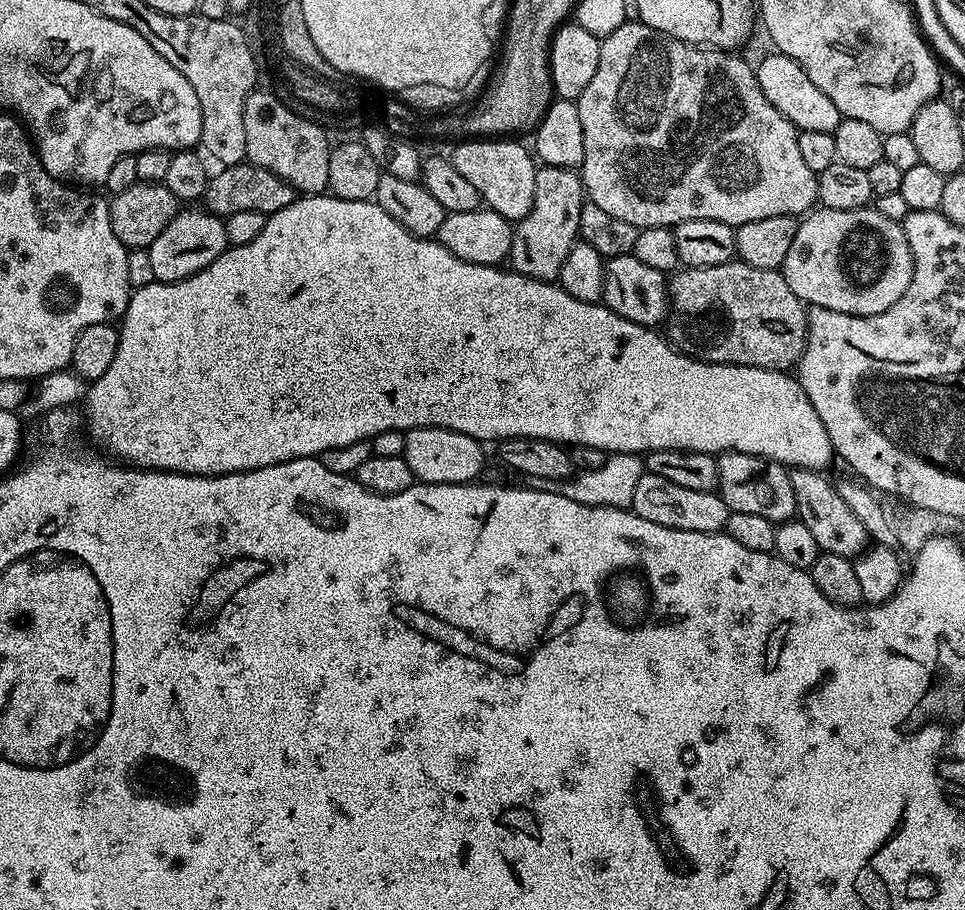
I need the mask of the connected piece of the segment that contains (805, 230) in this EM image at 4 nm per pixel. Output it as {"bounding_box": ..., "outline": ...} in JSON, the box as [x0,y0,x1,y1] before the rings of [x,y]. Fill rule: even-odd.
{"bounding_box":[782,206,912,316],"outline":[[[820,206],[797,223],[794,242],[790,242],[782,271],[790,290],[794,290],[805,305],[838,310],[851,316],[873,316],[882,314],[882,310],[890,310],[890,306],[906,294],[906,286],[910,286],[912,277],[912,251],[903,223],[886,218],[886,214],[874,206],[858,210],[830,210]]]}

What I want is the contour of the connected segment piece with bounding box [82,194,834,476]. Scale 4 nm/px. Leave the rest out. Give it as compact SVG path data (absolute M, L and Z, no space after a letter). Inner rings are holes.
M317 194L314 196L301 195L290 206L282 210L271 213L265 219L262 226L262 234L254 238L254 242L246 242L246 246L230 246L206 270L194 274L185 280L179 280L173 284L162 284L159 282L147 282L140 289L133 291L128 297L128 305L122 317L122 323L119 325L119 340L117 342L117 353L114 354L114 360L110 368L96 381L89 383L86 388L86 395L82 401L84 407L83 415L86 417L86 432L89 432L102 447L103 451L109 457L119 458L129 465L138 468L147 468L149 470L163 470L166 472L185 472L191 476L225 476L228 472L249 472L255 468L265 468L271 464L281 464L287 460L296 460L300 456L319 457L320 453L330 450L334 446L350 446L350 442L359 440L371 441L372 438L383 431L407 430L410 428L450 428L458 430L464 434L470 434L476 440L481 442L499 442L510 438L511 436L530 436L532 438L542 438L543 440L552 440L556 444L565 446L594 446L601 448L605 454L613 452L634 452L637 454L647 454L654 450L694 450L695 452L711 452L713 454L723 454L725 452L745 452L755 456L764 456L768 460L776 460L779 464L785 466L795 466L798 468L815 468L817 470L827 469L827 464L834 460L832 443L826 434L826 426L822 426L822 418L810 406L810 398L800 389L799 380L791 375L782 372L771 372L765 368L751 368L750 366L738 366L737 364L707 364L705 360L695 360L693 356L686 356L679 352L677 348L672 347L663 335L656 333L655 327L638 322L630 322L614 310L604 307L603 303L597 302L587 304L561 288L559 283L549 282L546 280L535 280L529 276L523 276L513 272L504 266L493 266L491 264L475 264L466 262L458 258L446 246L442 246L439 240L435 238L425 238L416 236L413 232L408 232L406 226L402 226L382 206L372 200L343 200L331 194Z

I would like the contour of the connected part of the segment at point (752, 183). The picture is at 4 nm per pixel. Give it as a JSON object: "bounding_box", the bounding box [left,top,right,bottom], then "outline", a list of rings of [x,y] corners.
{"bounding_box":[575,22,817,230],"outline":[[[625,22],[618,26],[618,30],[614,30],[614,34],[603,37],[598,54],[598,70],[594,70],[590,86],[586,86],[586,90],[582,90],[580,97],[575,100],[584,131],[584,161],[578,171],[584,182],[587,199],[606,210],[606,214],[610,214],[615,220],[630,222],[638,230],[654,226],[672,228],[691,220],[713,220],[739,226],[758,218],[799,217],[807,213],[817,203],[817,173],[812,172],[806,162],[802,162],[796,137],[798,129],[782,113],[774,110],[774,106],[770,106],[770,98],[766,98],[766,94],[762,94],[762,86],[758,86],[755,67],[736,55],[740,54],[732,50],[687,44],[669,36],[658,38],[654,29],[639,22]]]}

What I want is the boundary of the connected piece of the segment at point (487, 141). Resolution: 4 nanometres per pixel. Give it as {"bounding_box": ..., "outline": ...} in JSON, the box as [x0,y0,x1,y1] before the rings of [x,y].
{"bounding_box":[450,138,538,222],"outline":[[[468,138],[457,143],[460,145],[450,152],[451,162],[458,174],[474,185],[474,190],[478,190],[481,201],[487,207],[505,216],[509,222],[519,222],[530,214],[538,167],[533,153],[514,141],[512,138]]]}

